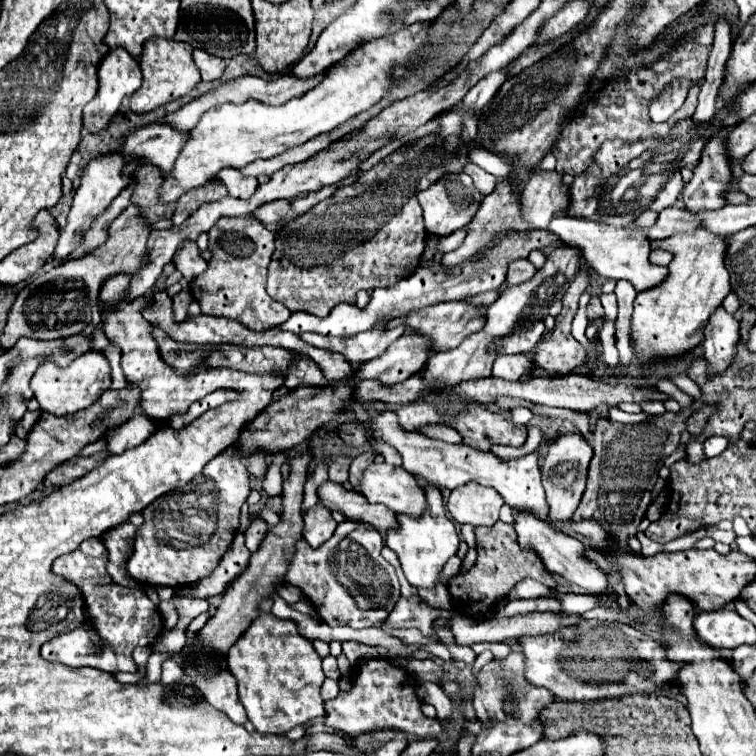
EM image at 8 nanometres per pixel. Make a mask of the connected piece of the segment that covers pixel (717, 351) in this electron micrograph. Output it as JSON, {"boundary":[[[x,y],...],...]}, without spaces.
{"boundary":[[[723,307],[713,313],[709,325],[705,327],[705,361],[711,375],[725,373],[729,365],[737,357],[737,341],[739,341],[739,321],[729,315]]]}

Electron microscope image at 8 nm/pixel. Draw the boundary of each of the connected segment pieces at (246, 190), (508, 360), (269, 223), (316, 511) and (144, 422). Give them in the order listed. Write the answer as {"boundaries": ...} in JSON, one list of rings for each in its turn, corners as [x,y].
{"boundaries":[[[[223,169],[217,177],[219,181],[225,183],[225,187],[229,189],[229,195],[239,197],[239,199],[249,199],[259,187],[255,177],[245,177],[237,169]]],[[[499,355],[493,363],[493,377],[517,381],[525,369],[529,369],[529,359],[525,355]]],[[[281,199],[281,201],[271,201],[271,203],[267,203],[267,205],[261,205],[259,209],[253,211],[253,217],[257,217],[265,227],[273,229],[277,223],[285,221],[285,219],[291,215],[289,211],[291,211],[289,201]]],[[[317,503],[315,507],[303,511],[303,523],[305,523],[303,539],[311,547],[323,545],[333,535],[335,527],[337,527],[335,519],[331,517],[331,511],[325,509],[321,503]]],[[[135,413],[129,421],[109,431],[107,437],[107,451],[109,453],[121,453],[125,449],[133,449],[141,445],[149,435],[153,433],[153,421],[145,417],[143,413]]]]}

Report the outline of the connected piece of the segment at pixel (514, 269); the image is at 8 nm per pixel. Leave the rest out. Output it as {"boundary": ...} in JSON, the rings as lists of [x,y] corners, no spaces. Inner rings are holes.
{"boundary":[[[529,259],[511,261],[509,263],[509,269],[507,269],[507,285],[519,283],[519,281],[527,281],[535,271],[537,269],[535,269],[535,265]]]}

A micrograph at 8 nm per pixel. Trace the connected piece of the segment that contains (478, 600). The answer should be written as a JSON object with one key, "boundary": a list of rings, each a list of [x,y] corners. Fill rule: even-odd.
{"boundary":[[[497,521],[493,527],[475,527],[475,537],[477,537],[477,553],[479,553],[475,565],[465,573],[457,573],[449,581],[449,595],[453,601],[453,611],[457,611],[459,615],[465,615],[471,619],[487,617],[495,609],[497,601],[507,597],[513,585],[517,585],[525,577],[537,579],[539,583],[551,589],[559,585],[557,579],[545,569],[541,557],[533,549],[521,547],[517,543],[517,533],[513,525]],[[463,597],[467,597],[469,603],[463,603]]]}

